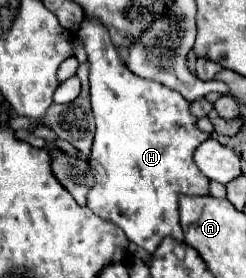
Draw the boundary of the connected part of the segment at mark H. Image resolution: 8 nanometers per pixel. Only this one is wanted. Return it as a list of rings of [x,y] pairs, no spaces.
[[[83,20],[77,34],[83,38],[91,64],[89,82],[95,114],[95,138],[89,154],[95,184],[87,194],[87,206],[103,220],[117,224],[131,242],[153,254],[167,236],[177,242],[183,240],[177,196],[209,192],[209,180],[193,162],[195,148],[209,134],[195,128],[197,120],[189,114],[189,100],[179,92],[127,72],[99,20]]]

